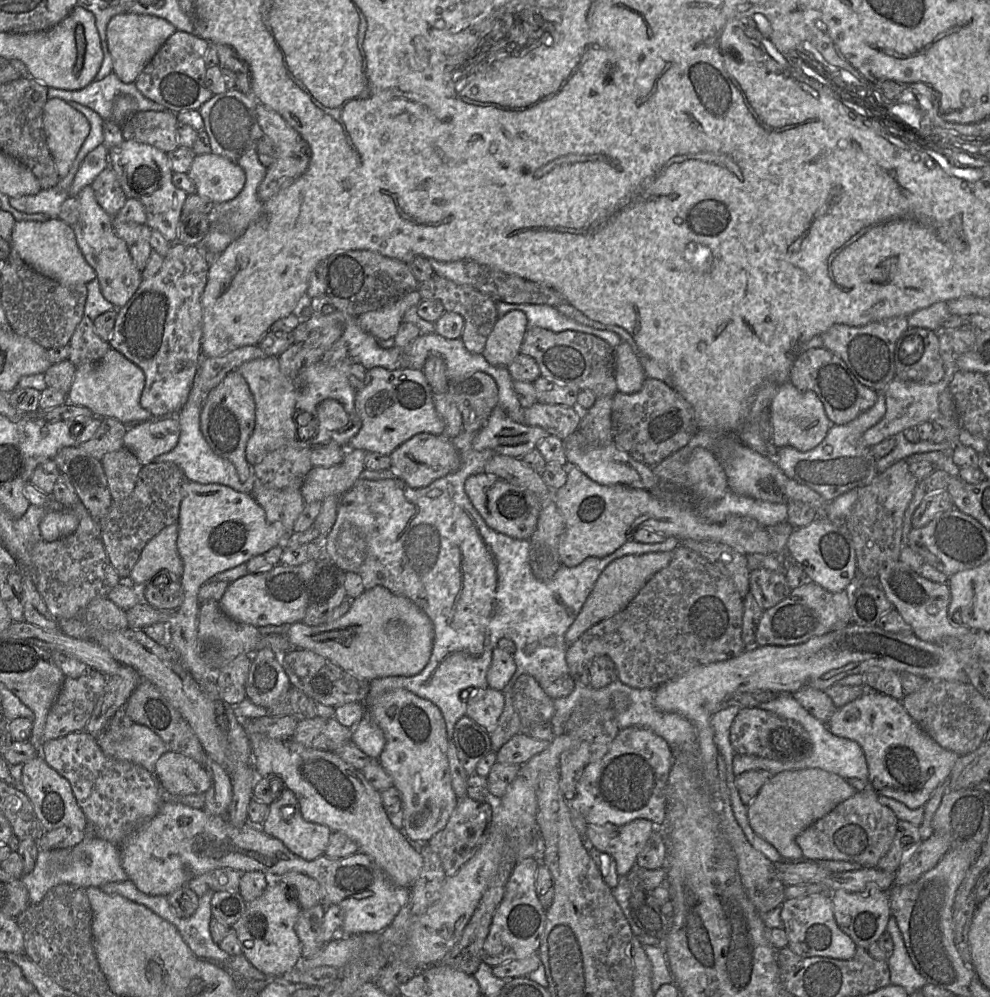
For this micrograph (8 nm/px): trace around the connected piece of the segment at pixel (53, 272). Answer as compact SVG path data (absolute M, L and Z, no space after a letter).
M58 218L47 221L16 221L12 231L14 246L25 263L62 285L87 284L96 278L95 270L80 251L74 230Z

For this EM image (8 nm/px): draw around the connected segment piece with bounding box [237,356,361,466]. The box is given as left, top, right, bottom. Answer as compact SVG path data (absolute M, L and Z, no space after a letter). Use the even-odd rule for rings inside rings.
M266 356L242 364L237 370L247 381L255 400L255 427L245 449L248 463L251 466L258 464L269 452L295 439L307 442L303 425L308 423L308 414L316 415L317 405L329 398L338 400L353 420L350 418L351 428L342 432L334 432L329 438L330 442L323 443L323 445L336 444L346 447L361 428L361 420L354 406L356 389L349 381L352 364L353 362L348 358L333 365L319 361L309 366L302 366L294 376L282 373L278 356ZM296 423L302 424L297 430Z

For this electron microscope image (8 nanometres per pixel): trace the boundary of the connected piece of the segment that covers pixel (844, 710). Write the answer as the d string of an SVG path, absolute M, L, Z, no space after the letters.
M879 692L862 694L838 708L826 726L832 734L853 740L861 746L868 765L868 782L871 789L877 794L902 802L911 809L924 806L934 790L947 781L960 757L957 753L941 747L925 733L905 710L902 701Z

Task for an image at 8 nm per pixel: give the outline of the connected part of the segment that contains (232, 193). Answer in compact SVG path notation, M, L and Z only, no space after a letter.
M210 153L196 155L188 171L196 194L216 205L234 199L245 185L245 172L229 159Z

